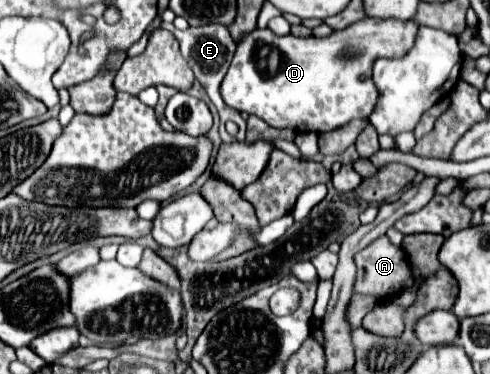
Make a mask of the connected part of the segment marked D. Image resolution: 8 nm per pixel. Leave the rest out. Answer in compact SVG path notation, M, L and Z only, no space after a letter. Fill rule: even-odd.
M366 18L350 28L336 30L326 38L296 38L292 34L288 36L276 36L268 28L254 30L242 36L238 42L234 60L230 64L230 70L222 82L222 100L238 110L248 112L258 118L262 118L266 124L274 128L290 128L294 132L330 132L344 124L348 124L354 118L368 118L374 110L374 104L378 100L378 88L372 82L372 64L376 58L400 58L404 56L416 38L418 22L414 20L396 20L396 18Z

